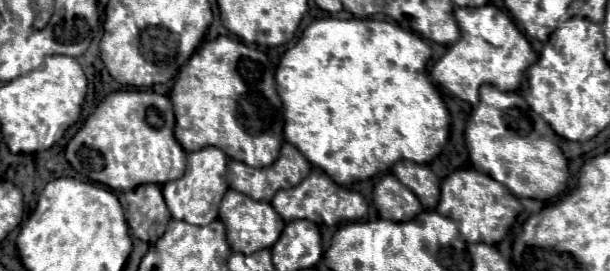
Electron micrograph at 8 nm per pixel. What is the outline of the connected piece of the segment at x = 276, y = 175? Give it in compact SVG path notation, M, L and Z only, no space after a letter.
M282 145L280 157L262 169L248 167L240 161L228 161L228 173L226 181L232 189L258 199L258 201L270 201L278 189L296 187L300 179L304 179L310 173L310 163L302 157L302 153L290 145Z

